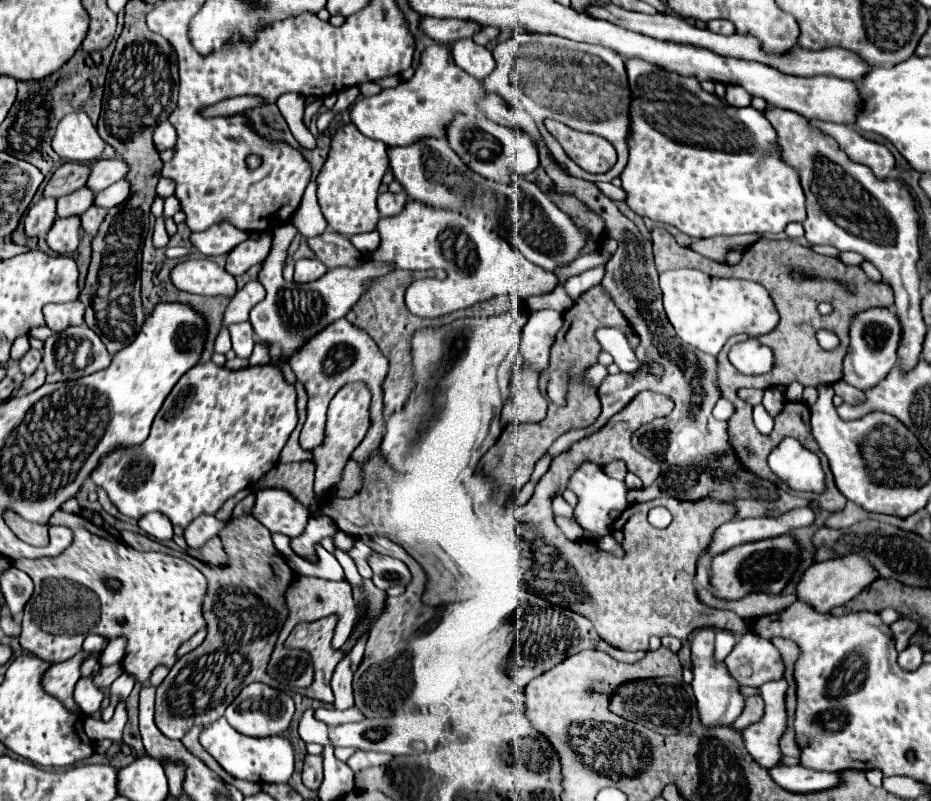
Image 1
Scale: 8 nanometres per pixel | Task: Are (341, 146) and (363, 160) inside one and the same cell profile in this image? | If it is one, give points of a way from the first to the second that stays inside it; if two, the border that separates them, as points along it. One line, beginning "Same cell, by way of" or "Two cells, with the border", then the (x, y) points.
Same cell, by way of (358, 165)

